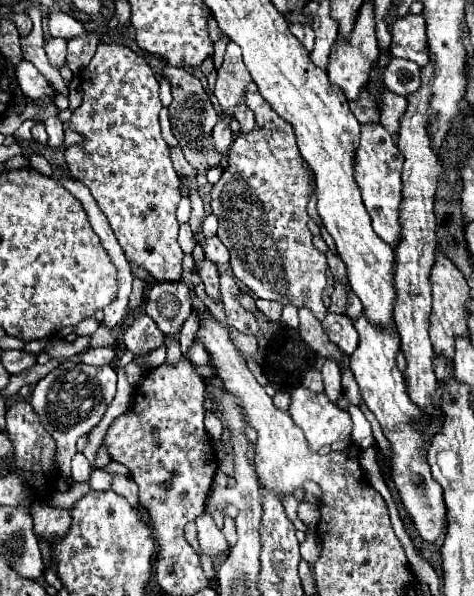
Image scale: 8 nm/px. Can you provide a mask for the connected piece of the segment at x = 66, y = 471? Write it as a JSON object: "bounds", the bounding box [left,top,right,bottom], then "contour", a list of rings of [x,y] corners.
{"bounds":[31,359,117,491],"contour":[[[65,359],[61,365],[43,377],[31,395],[31,407],[37,411],[43,427],[55,437],[57,457],[59,457],[59,473],[63,473],[63,481],[59,481],[59,491],[67,491],[73,485],[71,479],[71,457],[77,453],[75,443],[81,435],[87,435],[105,415],[109,403],[115,397],[117,373],[113,367],[91,367],[81,361]]]}

